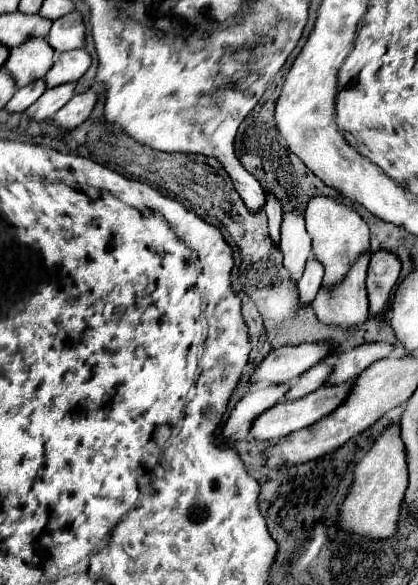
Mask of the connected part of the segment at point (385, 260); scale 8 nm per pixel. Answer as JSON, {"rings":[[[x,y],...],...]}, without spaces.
{"rings":[[[379,251],[371,255],[369,273],[367,273],[367,291],[369,291],[369,313],[371,317],[385,317],[391,289],[397,283],[401,263],[393,253]]]}

